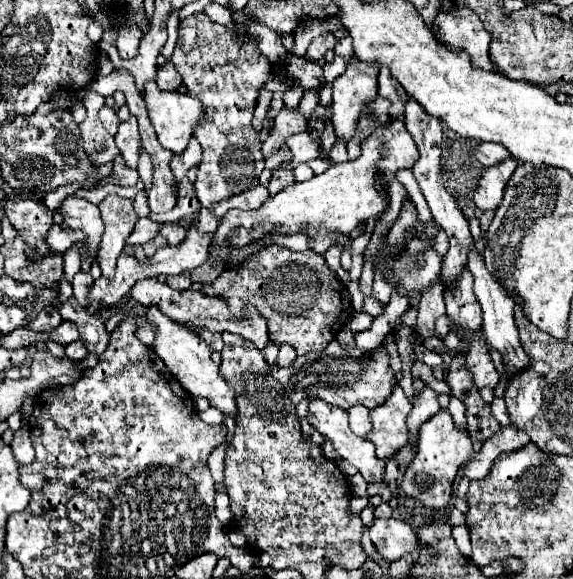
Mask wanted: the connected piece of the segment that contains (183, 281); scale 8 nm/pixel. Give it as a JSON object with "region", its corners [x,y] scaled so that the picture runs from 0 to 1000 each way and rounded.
{"region":[[[321,468],[314,475],[293,475],[290,478],[290,492],[297,492],[300,499],[307,503],[321,503],[321,499],[332,499],[335,485],[332,485],[332,468]]]}

